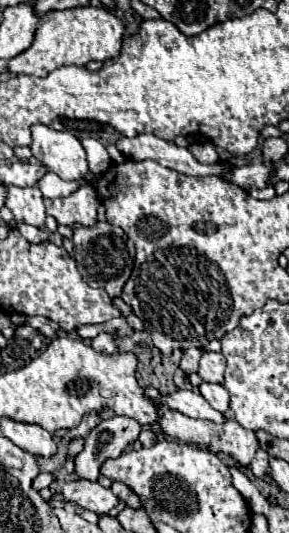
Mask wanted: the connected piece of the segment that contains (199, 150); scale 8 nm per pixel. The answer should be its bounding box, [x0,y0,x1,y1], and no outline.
[188,142,218,164]

